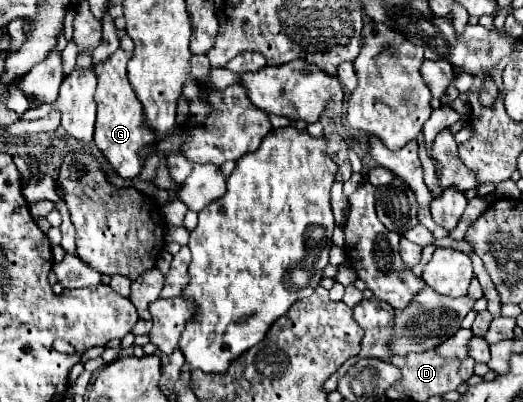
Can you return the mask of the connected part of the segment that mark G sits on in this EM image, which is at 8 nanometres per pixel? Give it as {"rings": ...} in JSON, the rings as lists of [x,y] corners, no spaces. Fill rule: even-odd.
{"rings":[[[117,50],[105,64],[99,64],[95,68],[97,72],[97,126],[95,126],[95,144],[105,156],[105,160],[111,164],[115,174],[119,174],[125,180],[133,180],[141,174],[145,166],[145,158],[141,156],[141,148],[153,146],[157,138],[153,138],[153,132],[145,122],[141,122],[141,104],[137,102],[137,96],[133,94],[133,88],[127,80],[127,62],[131,58],[131,52]]]}

